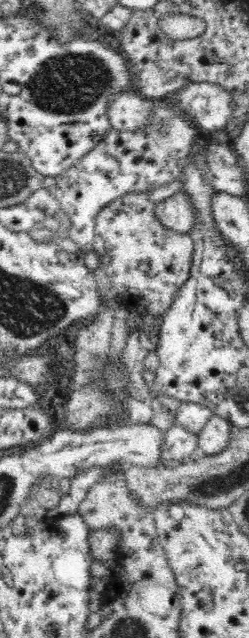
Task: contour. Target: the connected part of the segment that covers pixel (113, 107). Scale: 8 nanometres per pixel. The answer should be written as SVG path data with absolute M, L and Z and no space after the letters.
M132 91L114 93L106 103L106 116L110 127L118 130L134 131L148 123L152 102Z

